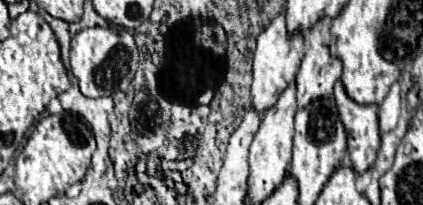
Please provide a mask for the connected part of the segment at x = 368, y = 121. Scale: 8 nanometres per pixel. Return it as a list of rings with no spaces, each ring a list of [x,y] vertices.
[[[341,81],[335,83],[335,105],[347,133],[349,161],[357,175],[373,167],[381,143],[377,105],[359,105],[343,93]]]

